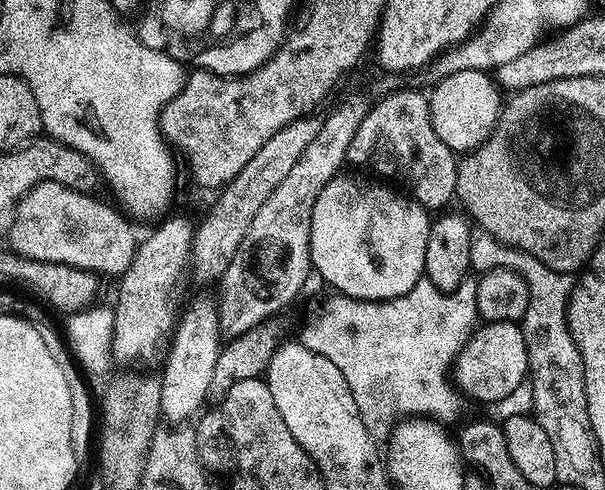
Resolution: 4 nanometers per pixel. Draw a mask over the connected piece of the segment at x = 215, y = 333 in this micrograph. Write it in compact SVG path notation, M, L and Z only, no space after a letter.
M208 297L198 298L189 309L187 306L179 314L176 322L166 360L162 365L164 377L159 378L160 409L165 418L169 417L169 422L184 423L189 420L187 417L195 418L201 412L200 404L205 404L210 391L214 367L222 348L220 311L217 302L213 298L212 301Z

